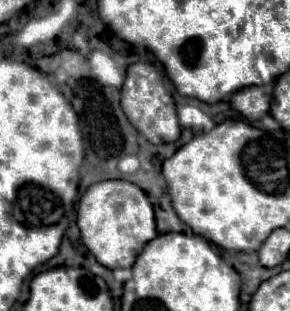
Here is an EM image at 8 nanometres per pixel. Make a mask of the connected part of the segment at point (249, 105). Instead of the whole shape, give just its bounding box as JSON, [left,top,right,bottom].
[230,85,270,121]

